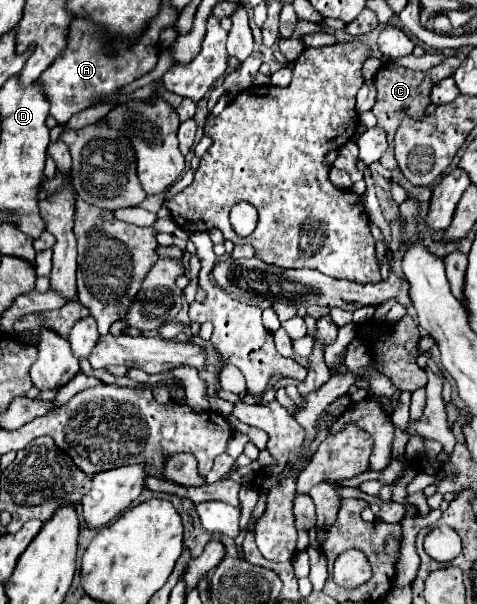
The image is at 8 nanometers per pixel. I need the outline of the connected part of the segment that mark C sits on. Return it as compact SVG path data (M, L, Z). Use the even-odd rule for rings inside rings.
M447 58L443 64L427 70L427 72L413 72L409 68L403 68L403 66L395 66L395 64L387 64L383 66L377 74L375 74L375 80L377 80L377 104L373 108L373 114L377 116L379 120L379 126L386 132L387 140L389 140L389 148L387 152L381 156L381 164L383 168L387 170L395 170L397 168L397 160L393 156L393 136L395 136L395 130L399 126L399 122L403 118L415 118L415 120L423 119L423 110L429 106L429 90L443 78L451 76L455 72L455 68L461 64L459 58Z

